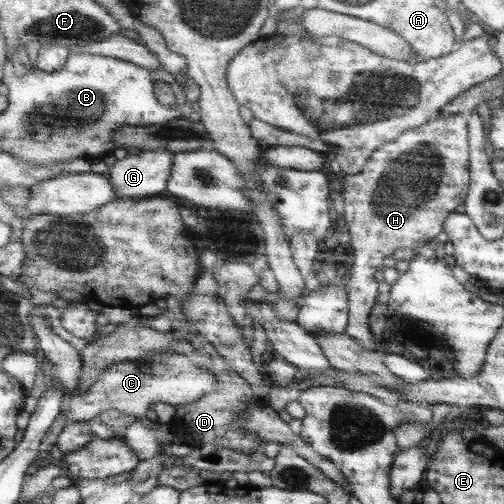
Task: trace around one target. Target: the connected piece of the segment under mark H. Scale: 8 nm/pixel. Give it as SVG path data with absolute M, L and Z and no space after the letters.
M465 114L435 117L417 128L406 130L385 144L378 146L364 162L357 174L340 176L339 188L343 197L343 222L349 232L351 247L351 275L345 282L348 298L348 321L343 332L357 341L363 348L374 350L375 340L367 324L367 314L371 310L375 296L379 296L377 280L373 277L375 270L382 268L382 258L393 254L394 250L413 249L430 242L442 231L443 219L453 213L453 208L464 202L469 183L468 142L466 137Z

